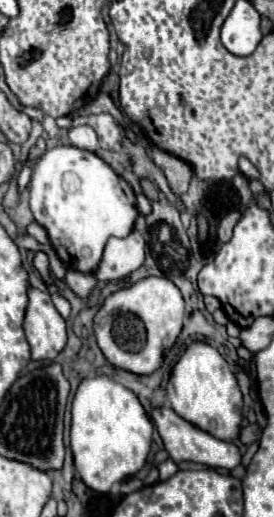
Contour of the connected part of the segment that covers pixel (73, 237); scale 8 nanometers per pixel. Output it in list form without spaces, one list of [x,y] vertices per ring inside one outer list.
[[[70,144],[54,146],[36,162],[30,182],[30,210],[48,232],[50,244],[68,270],[96,272],[110,236],[128,236],[138,218],[132,186],[100,156]]]

